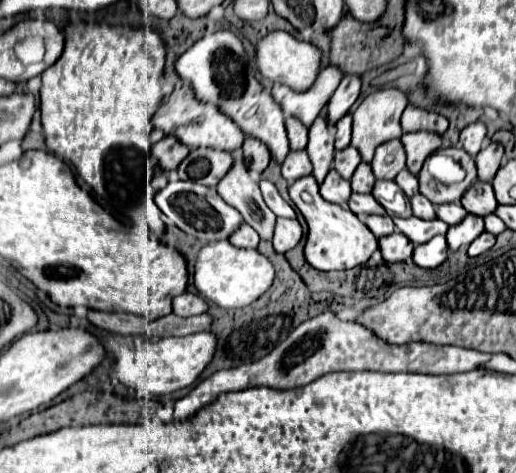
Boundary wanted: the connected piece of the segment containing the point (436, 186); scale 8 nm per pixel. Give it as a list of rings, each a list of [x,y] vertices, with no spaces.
[[[471,165],[471,167],[467,169],[467,175],[465,175],[463,181],[445,185],[445,183],[433,179],[427,169],[421,169],[421,173],[419,173],[419,193],[425,195],[433,205],[457,203],[457,201],[461,199],[461,195],[473,185],[475,177],[477,177],[477,175],[475,175],[475,169],[473,169],[473,165]]]

